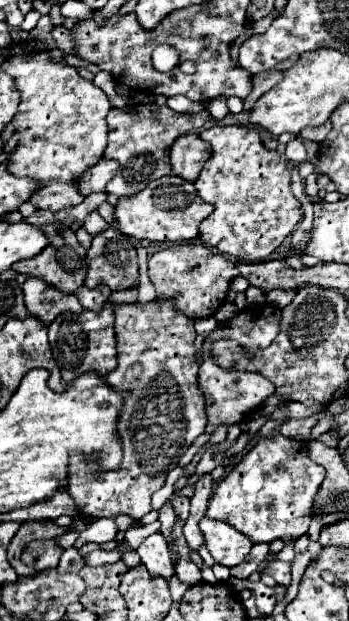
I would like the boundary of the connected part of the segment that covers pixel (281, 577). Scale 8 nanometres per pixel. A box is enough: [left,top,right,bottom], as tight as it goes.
[262,560,290,586]

